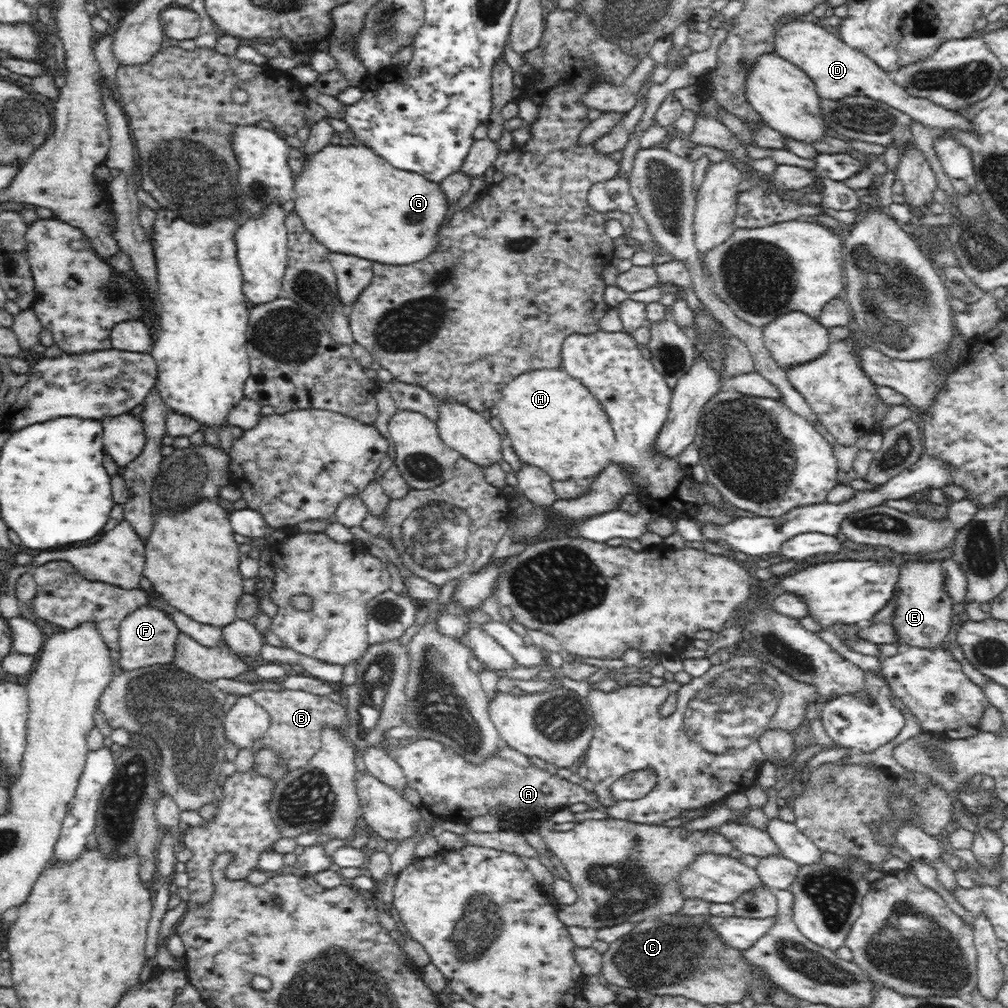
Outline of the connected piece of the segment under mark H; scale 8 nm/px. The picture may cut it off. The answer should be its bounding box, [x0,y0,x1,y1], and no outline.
[498,368,615,481]

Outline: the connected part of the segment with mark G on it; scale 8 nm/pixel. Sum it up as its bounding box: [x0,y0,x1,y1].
[295,145,449,264]

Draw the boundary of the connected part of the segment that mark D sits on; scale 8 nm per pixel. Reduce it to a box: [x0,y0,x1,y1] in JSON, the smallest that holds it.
[774,18,972,132]

